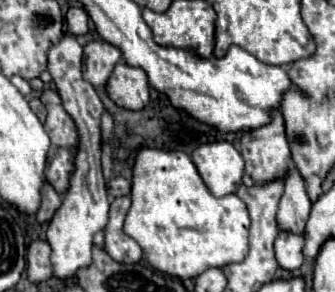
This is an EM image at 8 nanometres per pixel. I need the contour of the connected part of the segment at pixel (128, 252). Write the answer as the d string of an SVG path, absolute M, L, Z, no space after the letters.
M114 198L110 206L110 218L104 228L104 248L116 262L138 262L142 258L140 246L122 232L124 218L130 208L130 198Z

